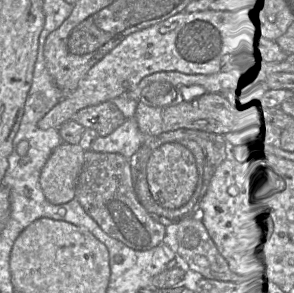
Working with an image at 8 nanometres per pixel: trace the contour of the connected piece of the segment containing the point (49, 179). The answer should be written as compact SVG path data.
M64 142L53 150L39 178L43 194L50 203L61 205L75 198L84 154L85 150L79 144Z

